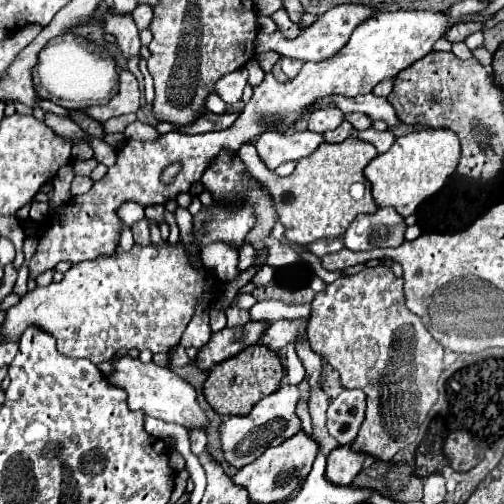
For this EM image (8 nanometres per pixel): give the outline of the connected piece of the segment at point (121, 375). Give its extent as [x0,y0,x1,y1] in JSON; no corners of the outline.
[105,355,207,429]

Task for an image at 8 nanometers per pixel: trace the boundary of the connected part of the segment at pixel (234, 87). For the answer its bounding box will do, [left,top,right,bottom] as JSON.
[217,69,247,105]

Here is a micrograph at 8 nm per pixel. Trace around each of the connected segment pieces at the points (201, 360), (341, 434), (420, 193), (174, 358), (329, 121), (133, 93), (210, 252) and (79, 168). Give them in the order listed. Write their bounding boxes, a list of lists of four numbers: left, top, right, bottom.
[[193,321,269,371],[326,389,365,445],[365,129,459,217],[169,345,189,367],[309,103,345,133],[87,71,139,123],[201,241,239,281],[74,157,98,176]]

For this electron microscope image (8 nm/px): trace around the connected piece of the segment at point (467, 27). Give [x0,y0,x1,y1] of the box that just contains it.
[444,22,483,43]

